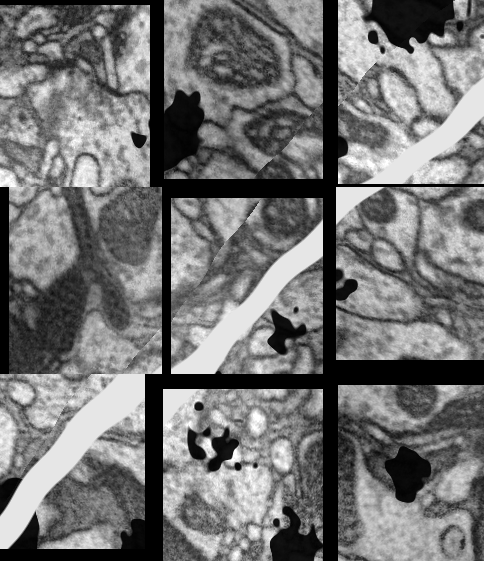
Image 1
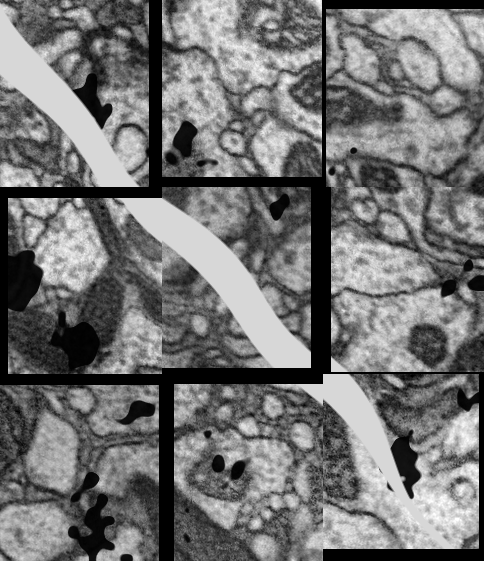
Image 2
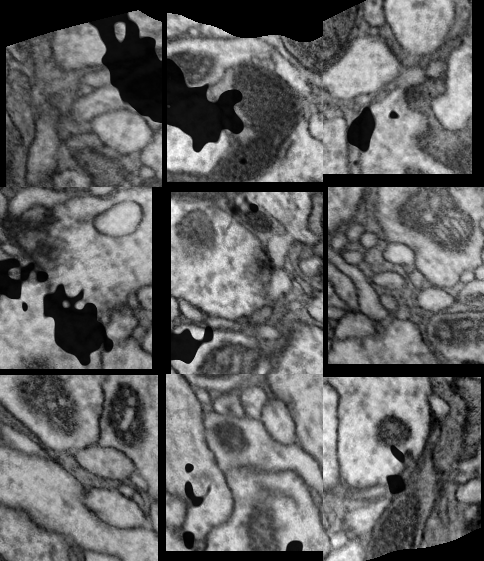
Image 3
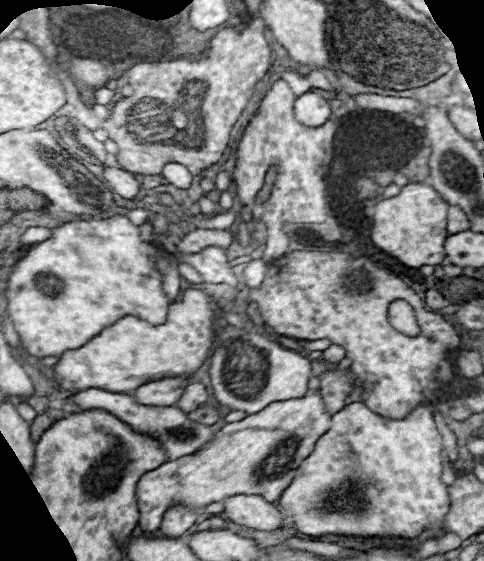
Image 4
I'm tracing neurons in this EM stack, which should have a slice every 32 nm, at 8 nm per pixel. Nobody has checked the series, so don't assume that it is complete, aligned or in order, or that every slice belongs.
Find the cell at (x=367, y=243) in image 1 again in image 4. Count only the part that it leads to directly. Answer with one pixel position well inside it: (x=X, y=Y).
(x=193, y=398)

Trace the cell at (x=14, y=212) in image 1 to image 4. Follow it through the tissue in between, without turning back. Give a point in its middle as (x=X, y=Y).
(x=457, y=222)

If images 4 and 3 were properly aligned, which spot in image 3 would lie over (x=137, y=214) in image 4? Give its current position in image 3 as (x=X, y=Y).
(x=407, y=310)

